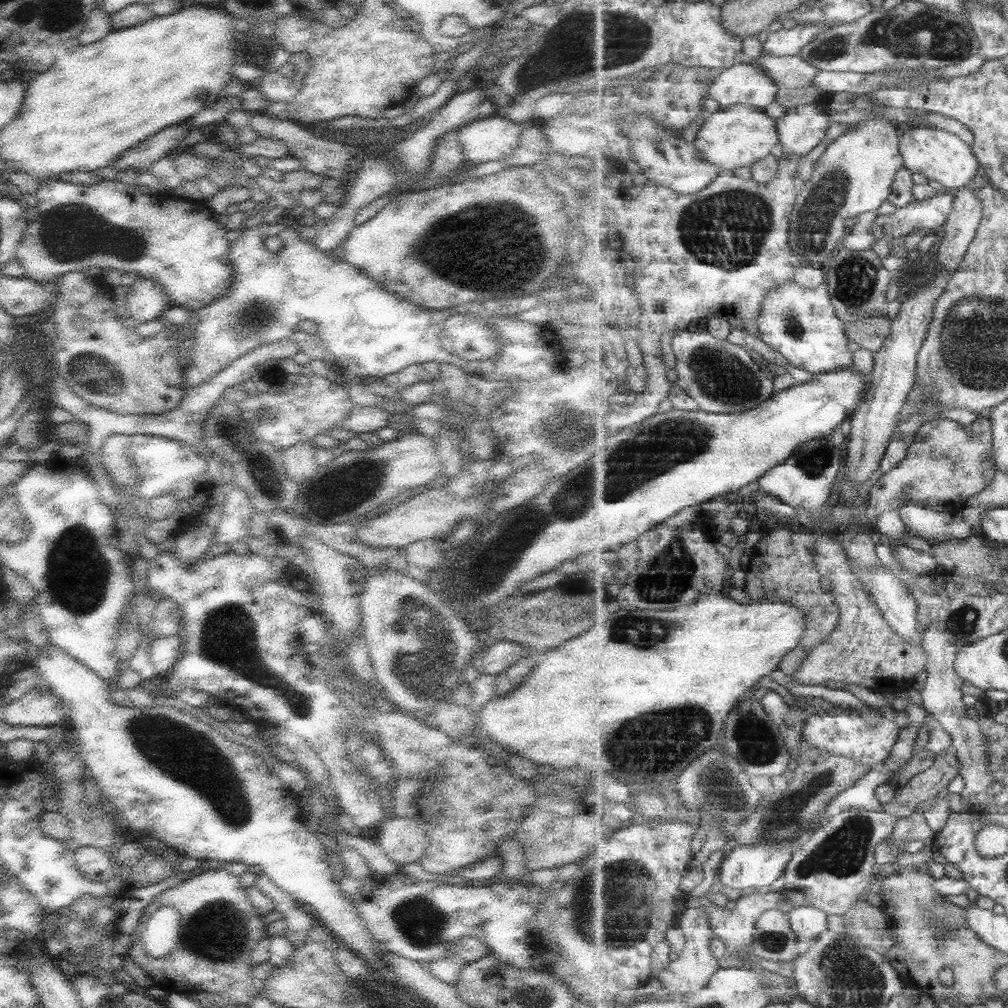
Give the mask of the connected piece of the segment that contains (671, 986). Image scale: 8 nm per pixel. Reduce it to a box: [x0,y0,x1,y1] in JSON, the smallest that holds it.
[658,907,719,995]

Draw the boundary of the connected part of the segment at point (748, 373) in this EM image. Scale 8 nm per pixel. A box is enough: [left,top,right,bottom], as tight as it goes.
[671,328,776,414]

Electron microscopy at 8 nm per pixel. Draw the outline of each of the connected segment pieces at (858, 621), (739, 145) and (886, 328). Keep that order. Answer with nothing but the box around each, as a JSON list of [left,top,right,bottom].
[[791,534,930,694],[695,104,780,172],[846,312,892,354]]

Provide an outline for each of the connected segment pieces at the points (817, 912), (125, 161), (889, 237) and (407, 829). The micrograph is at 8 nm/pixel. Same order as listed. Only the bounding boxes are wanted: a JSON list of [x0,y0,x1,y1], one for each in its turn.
[[789,907,827,944],[111,121,190,173],[871,189,954,258],[377,815,428,866]]

